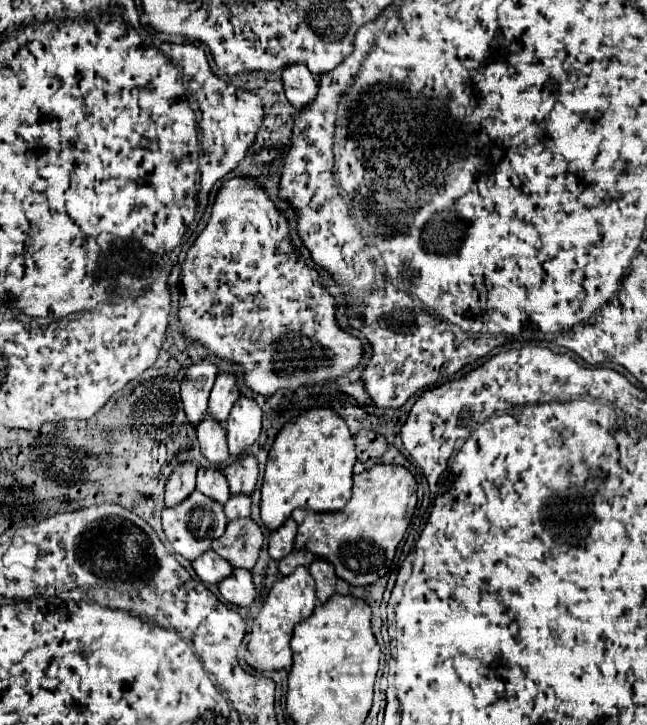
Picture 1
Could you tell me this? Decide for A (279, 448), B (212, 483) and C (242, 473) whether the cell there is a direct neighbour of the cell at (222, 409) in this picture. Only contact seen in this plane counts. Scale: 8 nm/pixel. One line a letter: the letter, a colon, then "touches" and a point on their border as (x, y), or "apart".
A: apart
B: apart
C: apart

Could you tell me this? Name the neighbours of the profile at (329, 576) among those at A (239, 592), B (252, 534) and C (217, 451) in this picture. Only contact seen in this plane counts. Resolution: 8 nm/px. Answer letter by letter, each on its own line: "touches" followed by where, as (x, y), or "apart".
A: apart
B: apart
C: apart

